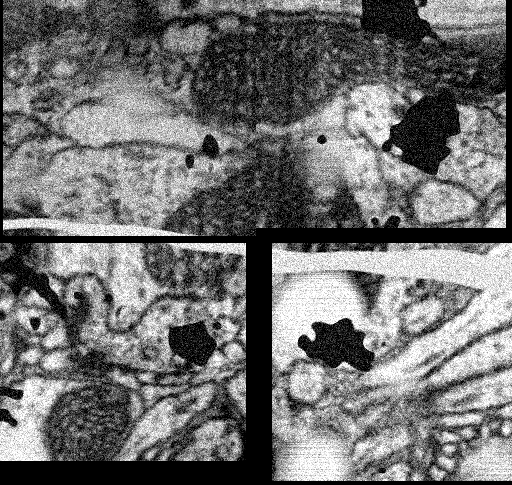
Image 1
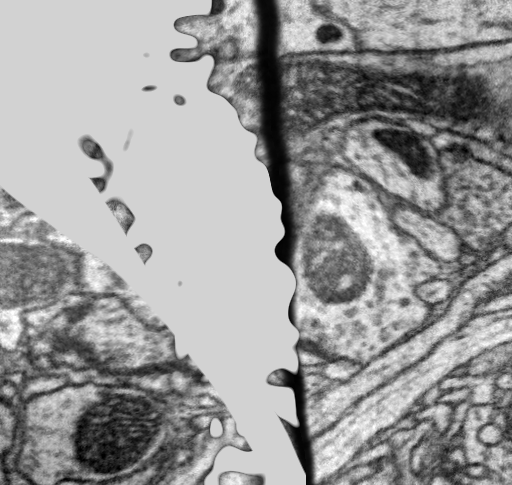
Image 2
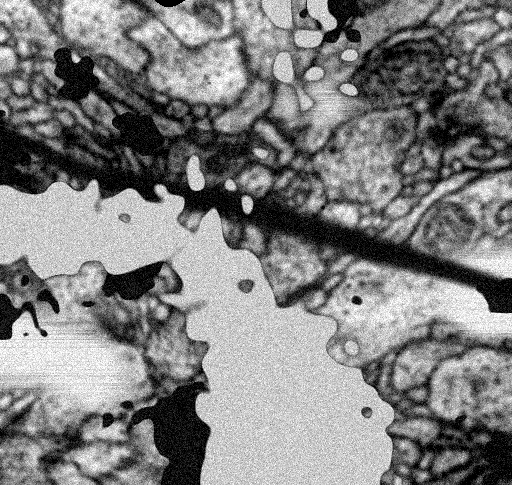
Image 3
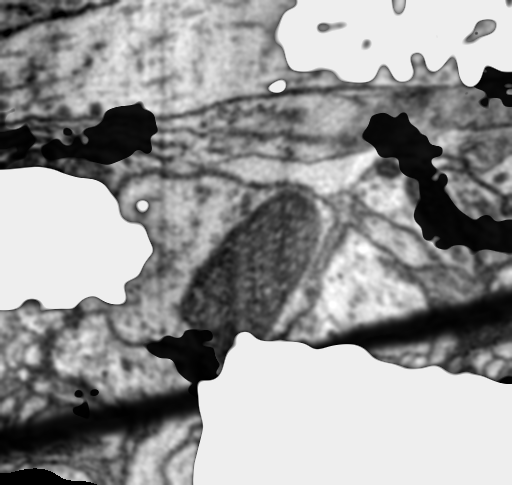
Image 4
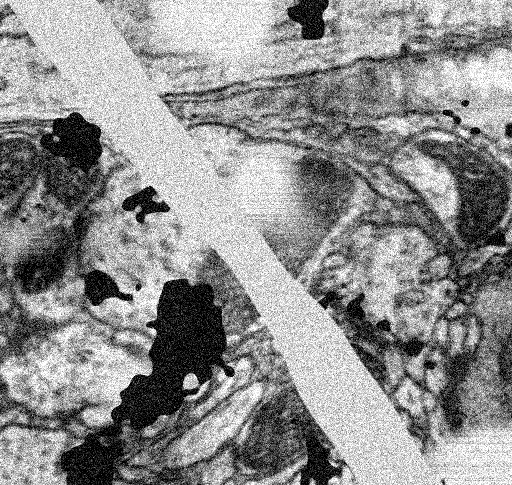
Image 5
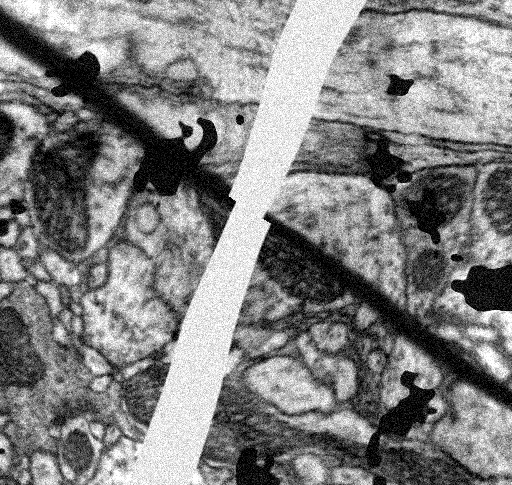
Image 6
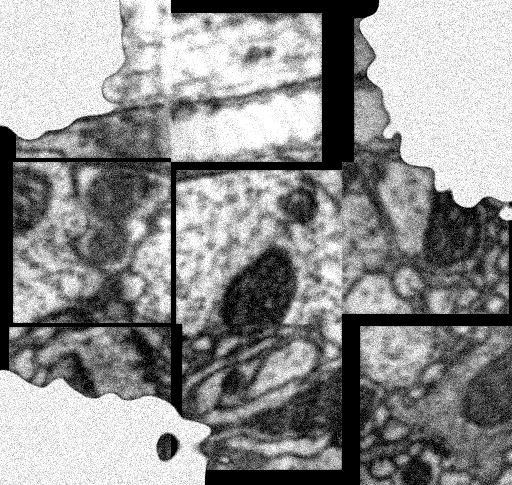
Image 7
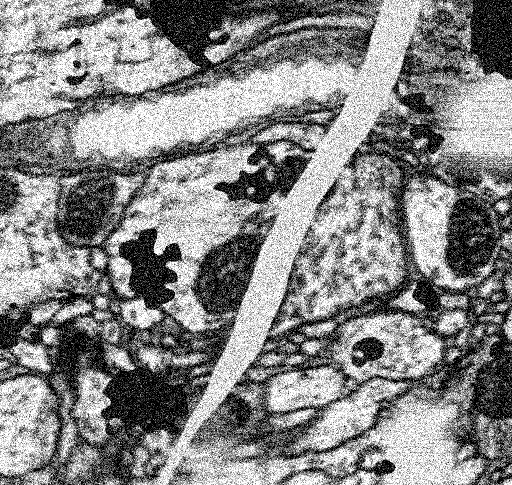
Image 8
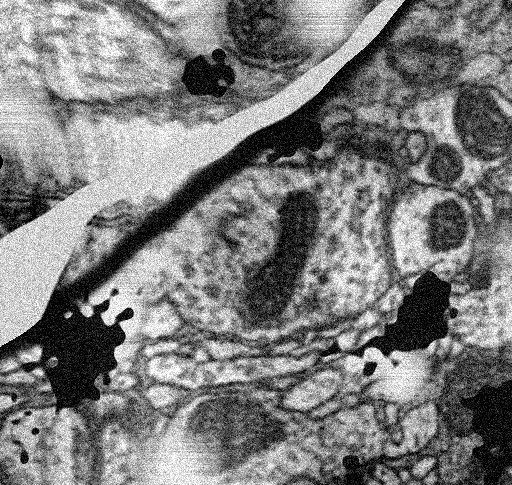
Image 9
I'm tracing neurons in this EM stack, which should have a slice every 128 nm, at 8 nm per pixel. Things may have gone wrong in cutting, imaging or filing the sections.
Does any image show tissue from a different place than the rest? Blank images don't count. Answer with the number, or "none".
3

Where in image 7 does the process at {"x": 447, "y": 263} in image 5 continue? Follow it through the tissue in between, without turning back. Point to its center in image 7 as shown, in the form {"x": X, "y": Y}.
{"x": 408, "y": 281}

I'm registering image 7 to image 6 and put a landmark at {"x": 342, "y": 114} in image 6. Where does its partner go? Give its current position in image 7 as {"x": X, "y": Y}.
{"x": 172, "y": 106}

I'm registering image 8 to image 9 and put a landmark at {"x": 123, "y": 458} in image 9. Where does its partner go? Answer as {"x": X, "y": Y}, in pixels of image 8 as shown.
{"x": 93, "y": 437}

